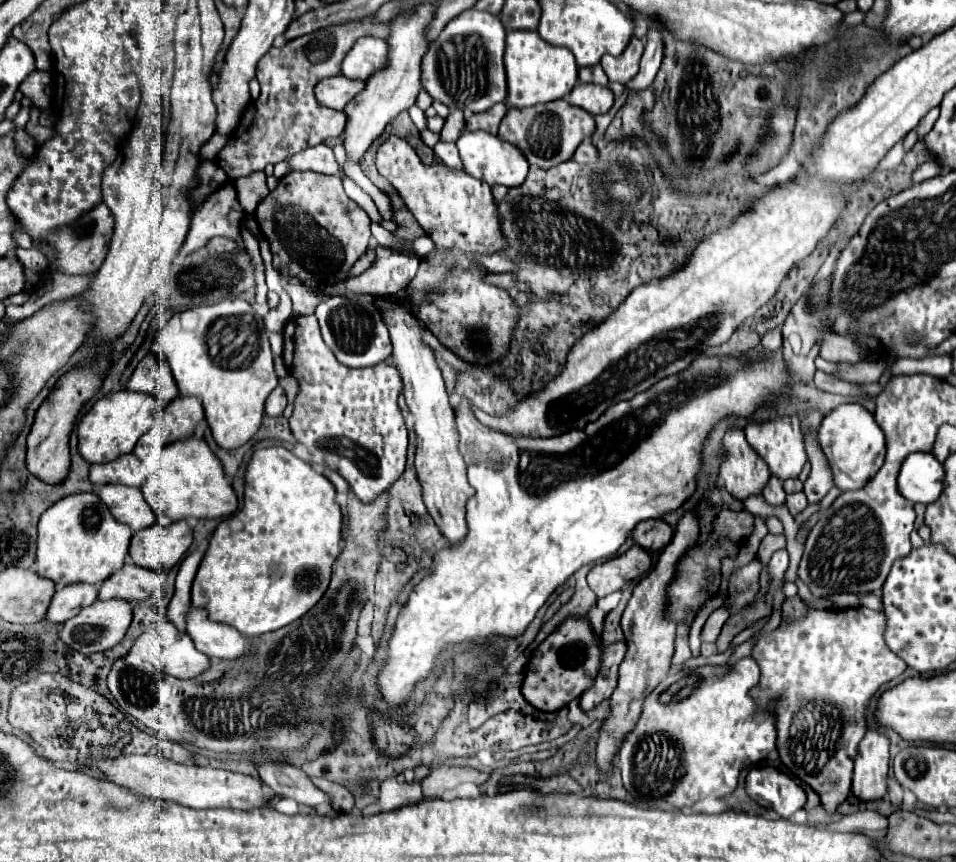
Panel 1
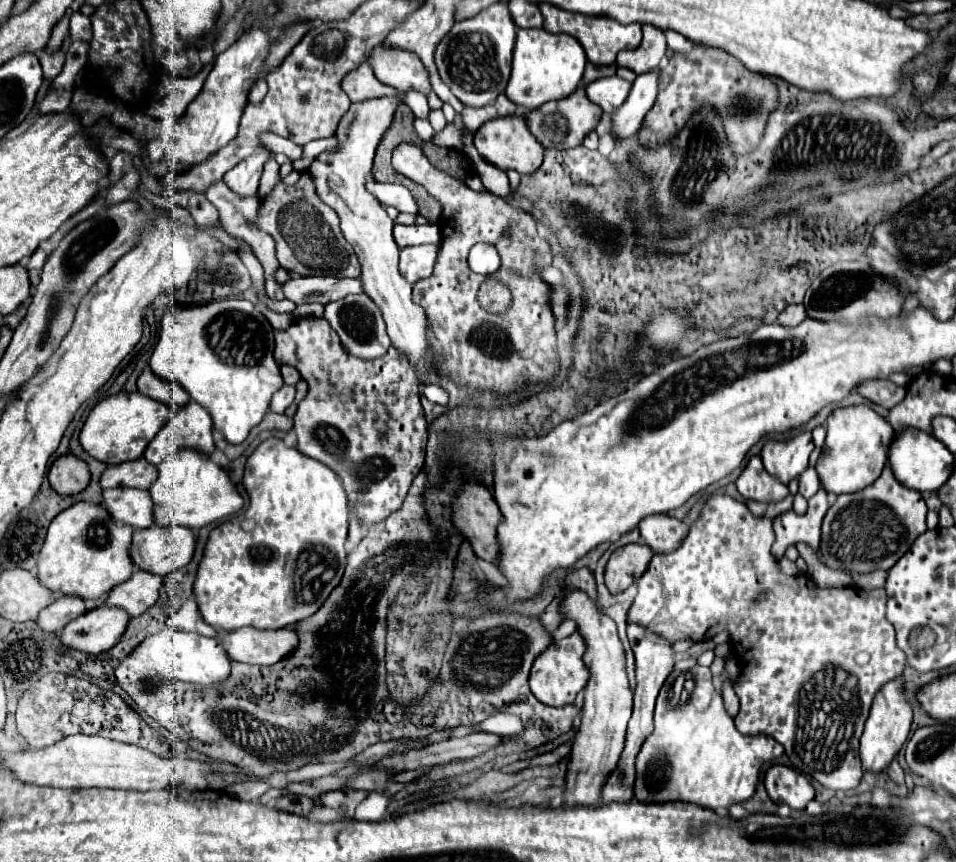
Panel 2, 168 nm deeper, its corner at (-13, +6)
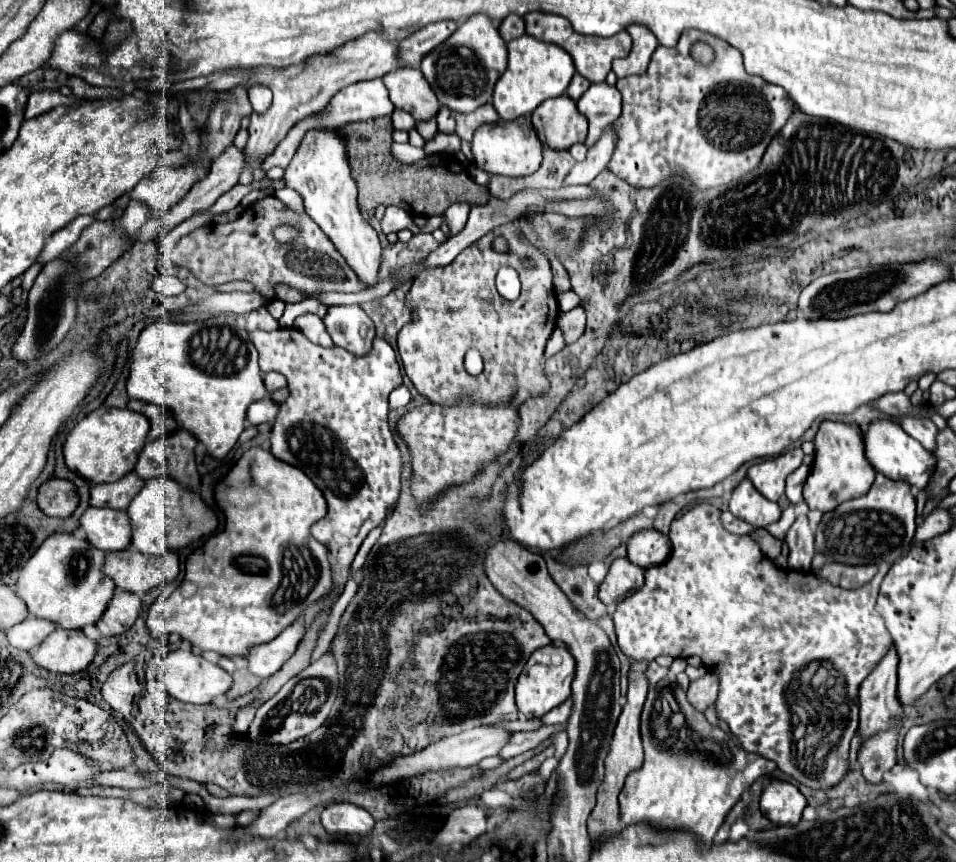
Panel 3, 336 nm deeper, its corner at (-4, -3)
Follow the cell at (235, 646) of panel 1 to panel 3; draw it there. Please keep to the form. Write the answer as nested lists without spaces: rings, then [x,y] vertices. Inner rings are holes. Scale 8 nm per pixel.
[[[296,618],[272,642],[254,646],[250,650],[250,654],[246,656],[248,670],[260,678],[272,676],[294,654],[302,636],[304,636],[304,618]]]

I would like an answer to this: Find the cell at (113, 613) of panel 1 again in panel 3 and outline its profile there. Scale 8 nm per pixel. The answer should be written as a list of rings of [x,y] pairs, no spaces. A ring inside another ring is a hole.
[[[56,628],[36,650],[32,650],[32,660],[48,670],[48,672],[56,672],[56,674],[74,674],[74,672],[80,672],[84,670],[92,660],[94,660],[94,654],[98,650],[98,644],[90,638],[84,636],[82,630],[60,630]]]

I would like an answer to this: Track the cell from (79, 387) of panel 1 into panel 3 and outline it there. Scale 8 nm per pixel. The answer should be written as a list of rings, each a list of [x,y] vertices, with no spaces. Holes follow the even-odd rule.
[[[50,478],[38,488],[38,508],[52,518],[68,518],[78,506],[78,494],[72,482]]]

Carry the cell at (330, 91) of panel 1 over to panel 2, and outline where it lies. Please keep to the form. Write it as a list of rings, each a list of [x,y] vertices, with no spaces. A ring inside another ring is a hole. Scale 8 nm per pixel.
[[[367,63],[347,73],[345,79],[341,81],[341,89],[347,93],[351,101],[363,101],[371,97],[389,97],[389,95],[393,97],[393,93],[397,93],[397,89],[377,81],[377,77],[373,77],[373,71]]]

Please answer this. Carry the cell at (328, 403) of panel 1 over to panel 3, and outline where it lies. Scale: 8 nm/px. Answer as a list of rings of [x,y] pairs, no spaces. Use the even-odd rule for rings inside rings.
[[[278,328],[274,332],[254,330],[248,336],[258,350],[260,370],[264,374],[284,374],[290,390],[290,396],[278,404],[280,410],[270,432],[270,452],[278,460],[298,466],[322,490],[328,502],[328,514],[314,522],[310,532],[328,548],[336,564],[332,564],[332,590],[322,598],[326,608],[308,626],[294,656],[240,708],[264,704],[310,664],[316,640],[326,626],[330,608],[338,600],[336,590],[342,590],[348,582],[350,564],[364,540],[358,536],[362,532],[360,526],[366,520],[378,524],[386,516],[388,506],[400,494],[402,482],[402,458],[388,424],[388,394],[402,384],[402,374],[396,352],[384,338],[374,338],[372,350],[356,356],[338,346],[322,348],[312,344],[296,328]]]

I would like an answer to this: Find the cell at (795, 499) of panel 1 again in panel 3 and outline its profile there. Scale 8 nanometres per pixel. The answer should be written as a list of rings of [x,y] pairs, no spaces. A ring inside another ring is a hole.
[[[802,464],[800,468],[796,468],[788,478],[786,478],[786,496],[790,498],[792,504],[802,502],[802,486],[806,482],[810,468],[806,464]]]

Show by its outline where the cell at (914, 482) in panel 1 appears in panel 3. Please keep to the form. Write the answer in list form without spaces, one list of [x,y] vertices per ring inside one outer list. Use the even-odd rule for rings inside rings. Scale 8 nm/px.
[[[884,418],[884,420],[872,420],[868,428],[862,432],[864,438],[864,452],[868,462],[876,472],[882,472],[890,480],[902,480],[908,482],[910,486],[916,486],[920,490],[926,488],[928,478],[932,476],[932,470],[936,466],[936,458],[930,450],[920,446],[914,438],[910,438],[896,420]]]

